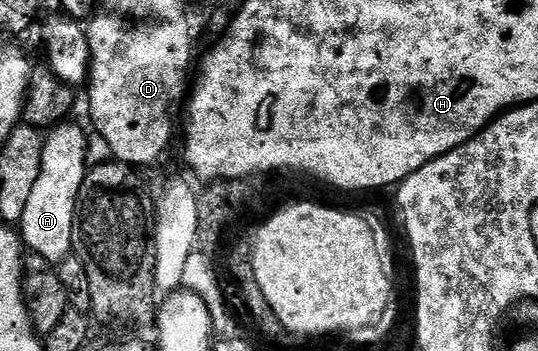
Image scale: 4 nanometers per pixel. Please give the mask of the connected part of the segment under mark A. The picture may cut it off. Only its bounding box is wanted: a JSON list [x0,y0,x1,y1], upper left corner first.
[21,121,89,264]

